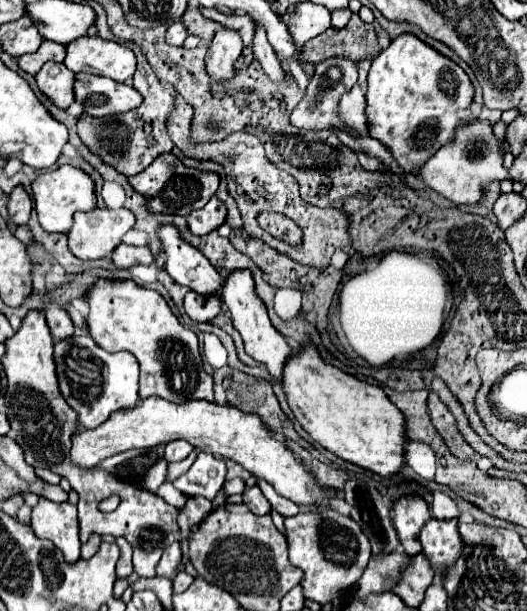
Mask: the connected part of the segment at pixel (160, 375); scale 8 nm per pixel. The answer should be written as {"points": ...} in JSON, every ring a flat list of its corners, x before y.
{"points":[[99,279,87,293,87,303,91,307,87,325,93,341,109,353,129,351,137,357,141,367,139,399,157,395,173,403,183,403,187,399,215,401,213,379,201,365,197,335,177,321,167,301,157,291,143,289,133,281,113,283]]}

